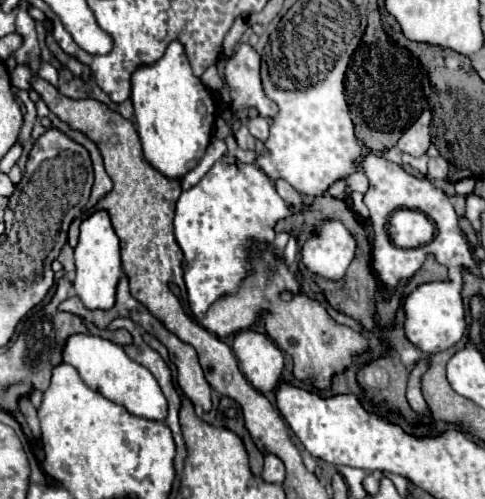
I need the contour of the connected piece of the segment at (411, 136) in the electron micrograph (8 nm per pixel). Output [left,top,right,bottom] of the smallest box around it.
[399,110,431,156]

